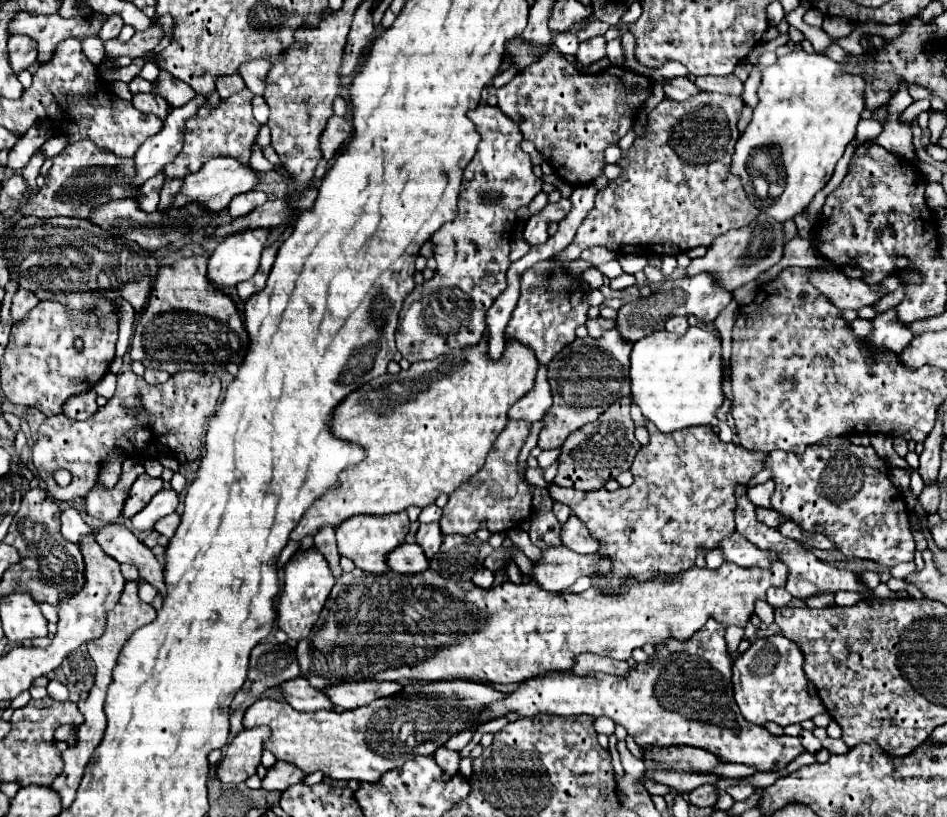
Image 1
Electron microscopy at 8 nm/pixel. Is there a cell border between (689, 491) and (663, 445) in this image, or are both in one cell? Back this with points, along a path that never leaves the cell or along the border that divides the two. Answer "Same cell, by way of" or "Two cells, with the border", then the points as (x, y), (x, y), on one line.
Same cell, by way of (671, 470)

